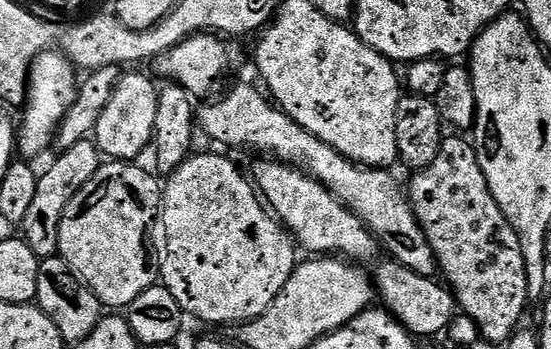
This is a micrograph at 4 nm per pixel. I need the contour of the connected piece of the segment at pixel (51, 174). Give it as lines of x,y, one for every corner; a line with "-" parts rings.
90,139
72,143
72,147
61,150
57,155
59,157
47,167
46,174
43,172
39,176
36,195
32,199
28,215
24,217
20,226
21,236
39,259
59,256
60,219
64,219
68,203
72,203
75,195
90,182
96,171
100,171
104,163
102,150

